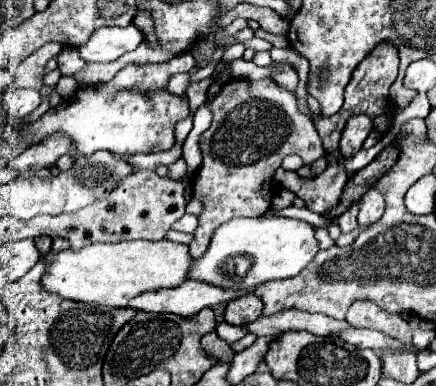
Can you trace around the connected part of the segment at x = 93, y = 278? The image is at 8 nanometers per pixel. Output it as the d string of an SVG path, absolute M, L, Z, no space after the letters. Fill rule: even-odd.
M170 240L90 244L78 252L50 252L46 260L50 262L48 272L42 278L46 290L58 292L62 298L94 302L102 306L128 306L136 294L144 294L146 290L176 288L188 278L188 270L194 264L188 254L188 246Z

